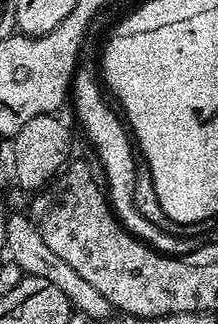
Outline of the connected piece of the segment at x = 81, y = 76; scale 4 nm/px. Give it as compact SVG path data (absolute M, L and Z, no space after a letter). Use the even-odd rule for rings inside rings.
M88 35L83 39L79 48L79 62L76 64L75 75L72 79L71 106L73 105L90 143L94 146L93 149L106 175L106 177L103 177L103 181L106 185L105 190L108 202L111 204L111 210L124 230L131 232L135 238L142 239L147 246L155 248L159 254L178 257L193 253L201 246L200 240L195 240L191 235L185 236L184 239L178 239L177 236L170 235L165 228L150 223L137 207L135 199L137 165L133 161L135 149L131 144L128 128L124 126L120 114L110 103L110 100L105 99L106 94L99 78L98 49L98 45L97 47L95 45L94 36Z

